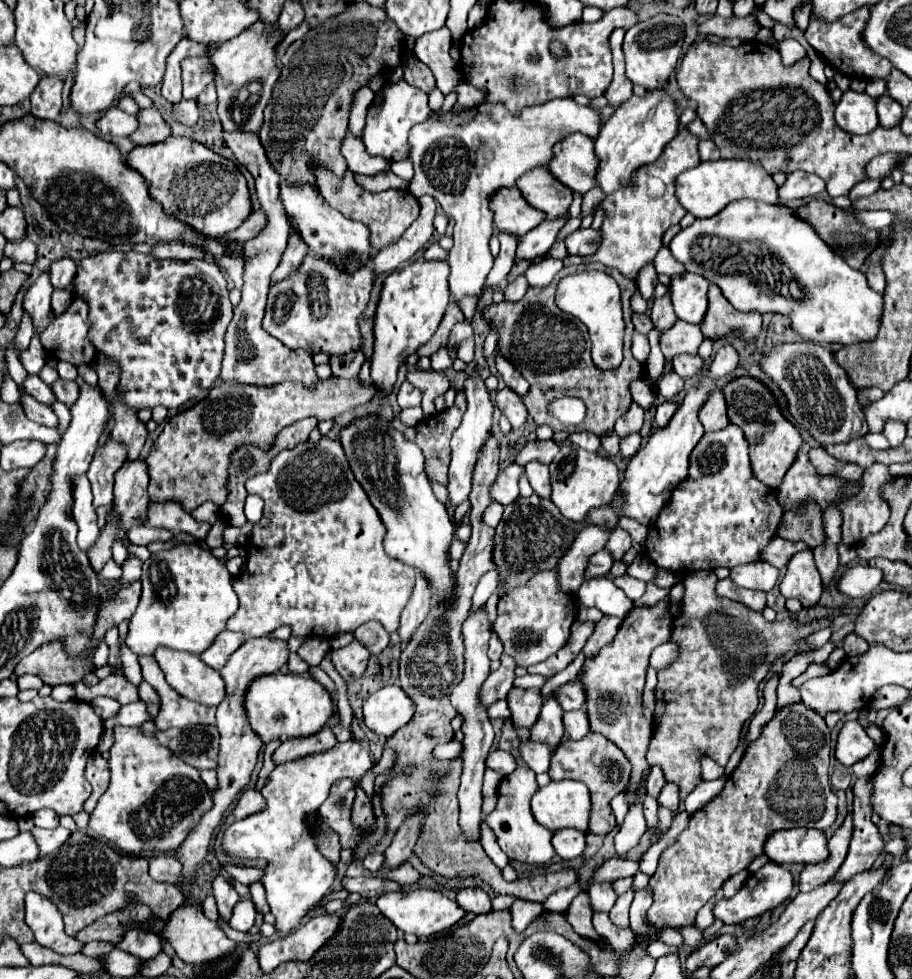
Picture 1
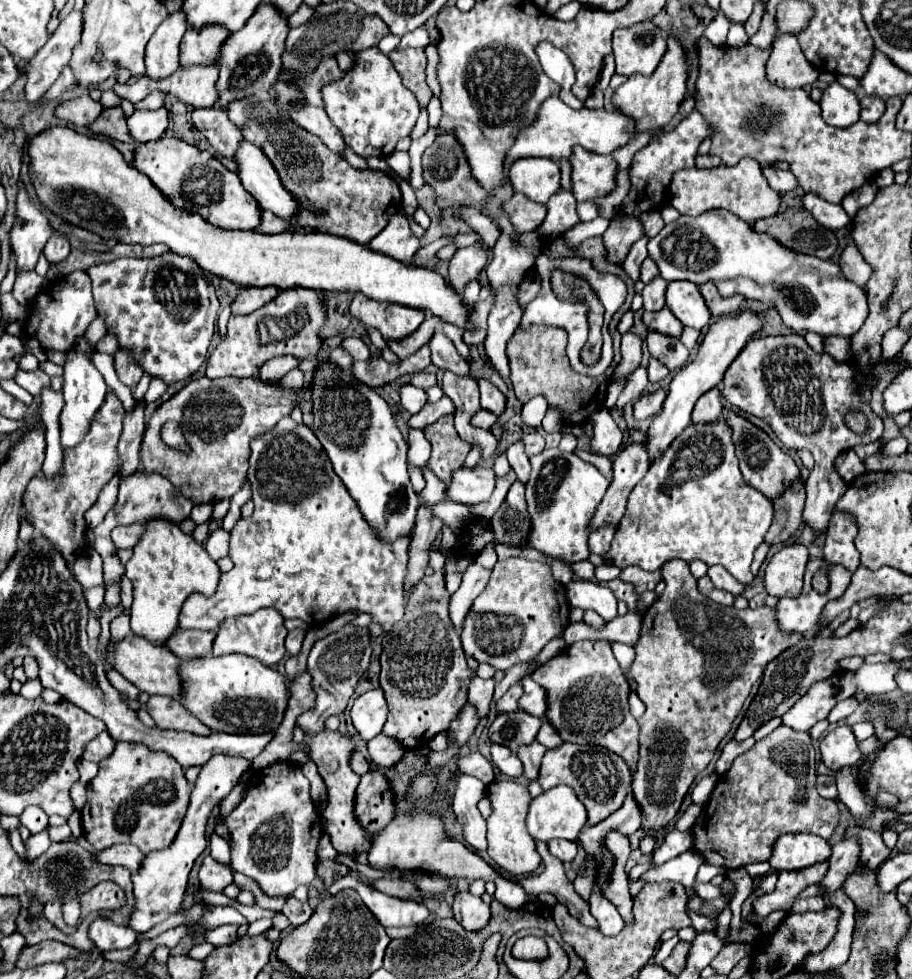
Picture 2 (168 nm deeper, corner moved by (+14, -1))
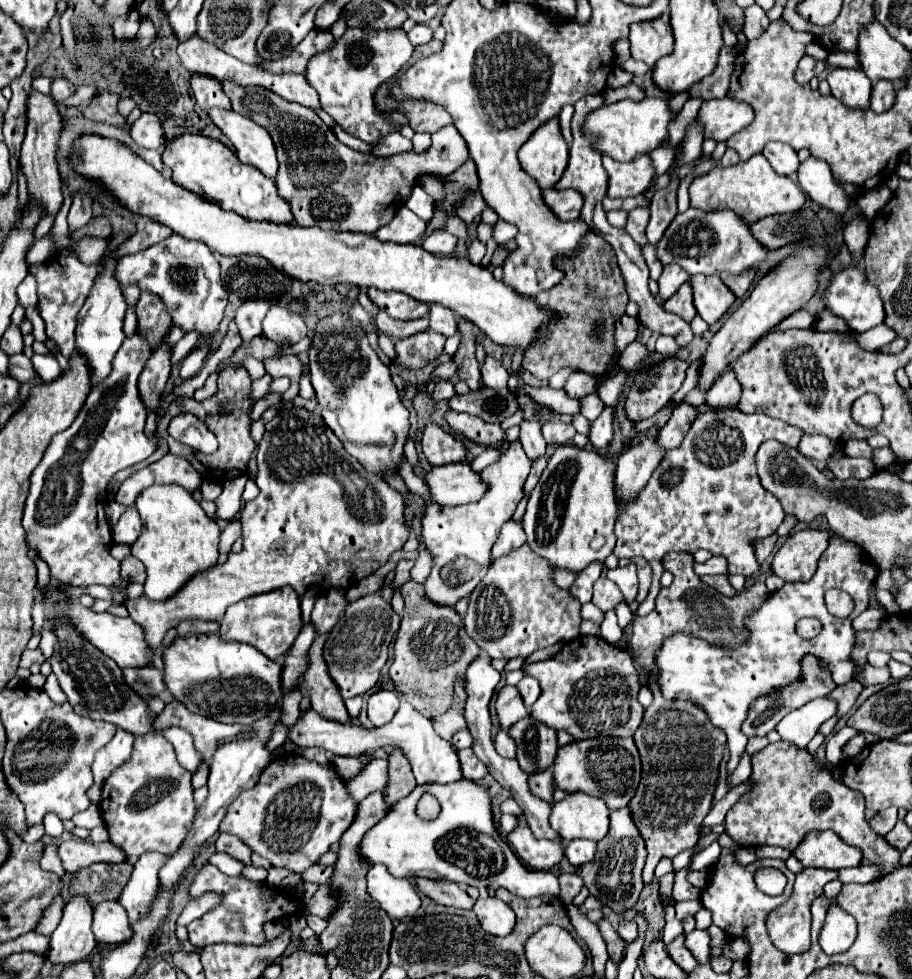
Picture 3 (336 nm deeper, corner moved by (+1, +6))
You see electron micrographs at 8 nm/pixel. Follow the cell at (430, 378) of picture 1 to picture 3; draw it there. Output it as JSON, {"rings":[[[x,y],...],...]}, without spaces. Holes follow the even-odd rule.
{"rings":[[[445,362],[445,364],[439,364],[435,370],[433,370],[433,378],[439,378],[439,380],[451,380],[457,372],[457,366],[455,362]]]}

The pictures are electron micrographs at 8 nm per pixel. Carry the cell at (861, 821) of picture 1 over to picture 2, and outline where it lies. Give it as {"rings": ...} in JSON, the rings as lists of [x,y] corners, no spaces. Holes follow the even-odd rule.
{"rings":[[[850,827],[846,837],[850,837],[850,835],[860,837],[860,847],[862,847],[860,861],[866,863],[868,867],[880,867],[892,853],[892,849],[886,847],[882,835],[876,831],[868,831],[868,829],[860,831],[860,827]]]}

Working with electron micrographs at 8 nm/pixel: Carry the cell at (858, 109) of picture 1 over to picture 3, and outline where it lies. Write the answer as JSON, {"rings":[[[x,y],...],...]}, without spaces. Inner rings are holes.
{"rings":[[[837,68],[829,72],[827,82],[831,86],[831,94],[847,104],[847,108],[859,108],[859,110],[869,110],[871,108],[871,80],[863,76],[861,70],[845,70]]]}

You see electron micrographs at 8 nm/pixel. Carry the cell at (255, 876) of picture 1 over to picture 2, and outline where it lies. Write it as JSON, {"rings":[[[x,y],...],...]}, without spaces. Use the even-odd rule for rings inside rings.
{"rings":[[[212,829],[212,833],[210,833],[210,855],[212,855],[216,861],[220,861],[220,863],[230,865],[230,851],[228,851],[228,849],[230,849],[228,841]]]}

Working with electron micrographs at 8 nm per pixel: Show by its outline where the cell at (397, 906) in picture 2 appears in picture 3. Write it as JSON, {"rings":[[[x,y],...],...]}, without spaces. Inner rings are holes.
{"rings":[[[373,864],[369,868],[367,892],[391,918],[413,918],[421,908],[421,898],[417,890],[411,888],[411,882],[391,876],[387,868],[383,868],[383,864]]]}

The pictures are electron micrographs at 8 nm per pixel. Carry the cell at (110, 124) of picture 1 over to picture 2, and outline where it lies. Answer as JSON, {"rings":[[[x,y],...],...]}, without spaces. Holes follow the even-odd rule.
{"rings":[[[80,95],[80,97],[74,97],[74,99],[68,99],[64,103],[60,103],[56,107],[56,117],[68,121],[68,123],[74,123],[76,127],[86,127],[90,125],[102,111],[102,105],[94,99],[90,99],[88,95]]]}

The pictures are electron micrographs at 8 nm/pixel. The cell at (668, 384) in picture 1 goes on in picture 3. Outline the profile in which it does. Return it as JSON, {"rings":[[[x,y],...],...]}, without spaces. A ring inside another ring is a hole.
{"rings":[[[659,336],[659,340],[657,340],[657,352],[661,356],[669,358],[669,356],[675,356],[679,352],[679,346],[677,346],[677,342],[671,336]]]}

